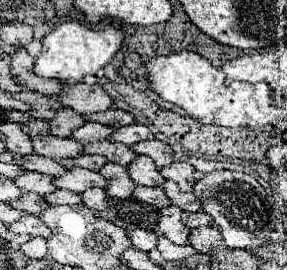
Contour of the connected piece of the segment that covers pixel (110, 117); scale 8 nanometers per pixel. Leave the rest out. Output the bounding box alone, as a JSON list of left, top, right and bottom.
[87,109,137,127]

